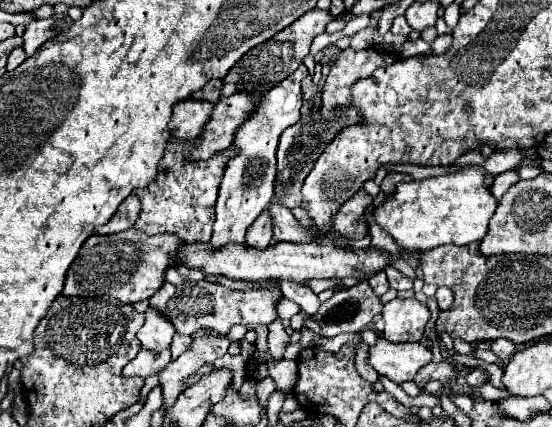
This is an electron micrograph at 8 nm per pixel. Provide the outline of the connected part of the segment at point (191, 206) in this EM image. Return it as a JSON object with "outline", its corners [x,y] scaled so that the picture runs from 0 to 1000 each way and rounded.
{"outline":[[[310,328],[299,347],[299,365],[284,384],[284,412],[266,440],[248,443],[255,496],[245,534],[281,553],[281,548],[317,548],[332,567],[379,567],[389,520],[389,478],[397,450],[397,426],[404,417],[404,389],[422,365],[422,356],[404,351],[379,375],[339,379],[335,365],[346,351],[346,333]]]}

